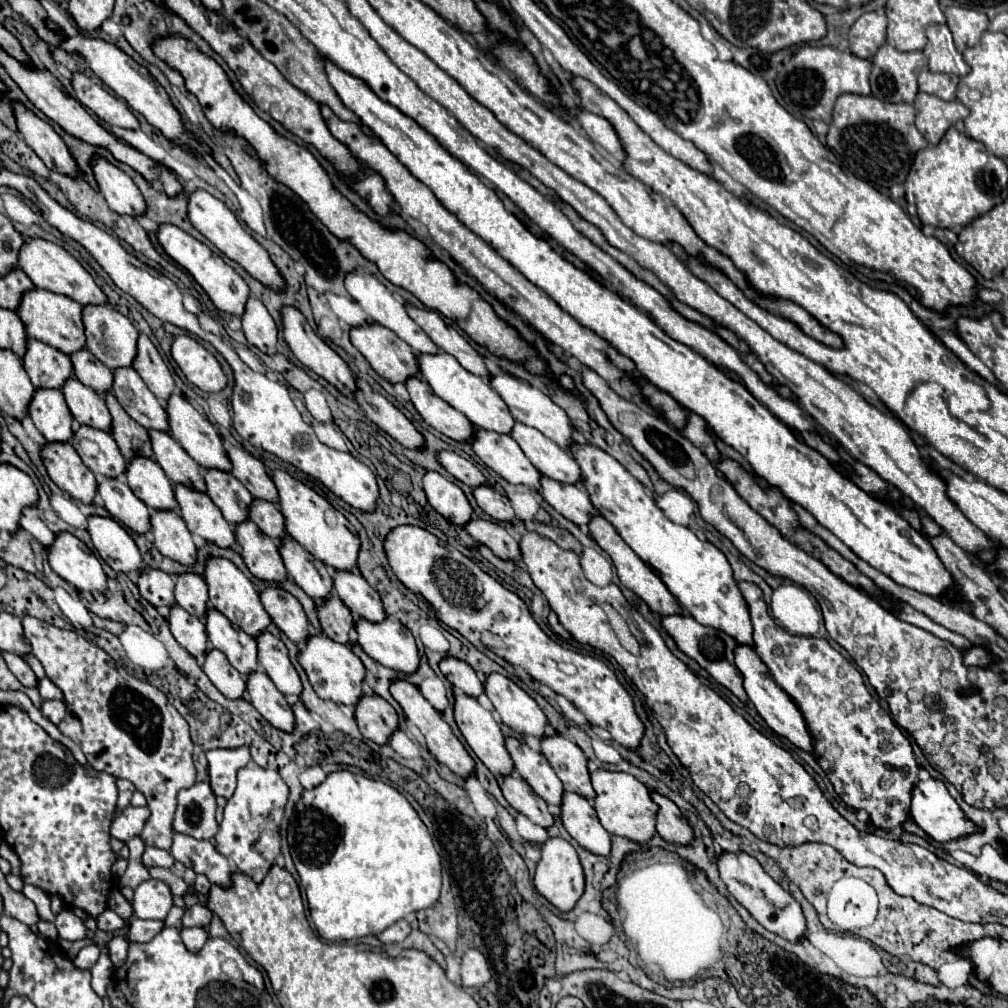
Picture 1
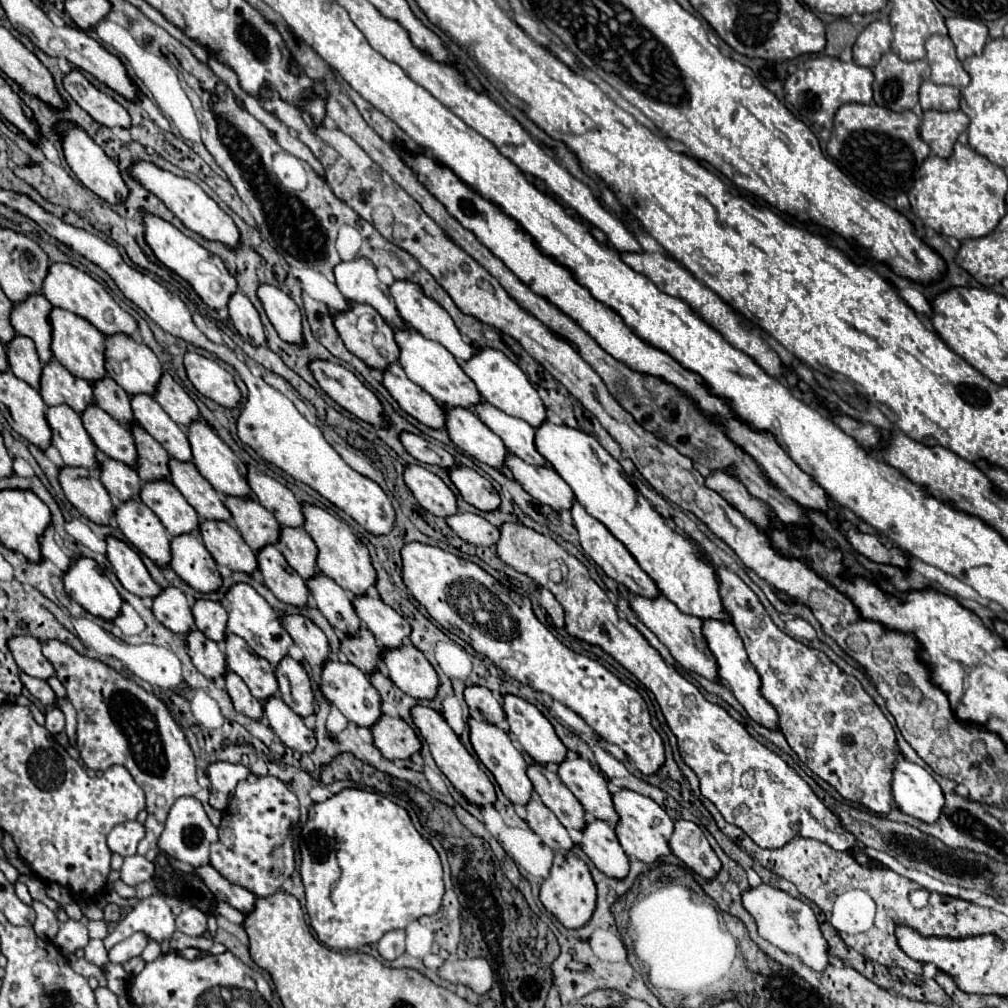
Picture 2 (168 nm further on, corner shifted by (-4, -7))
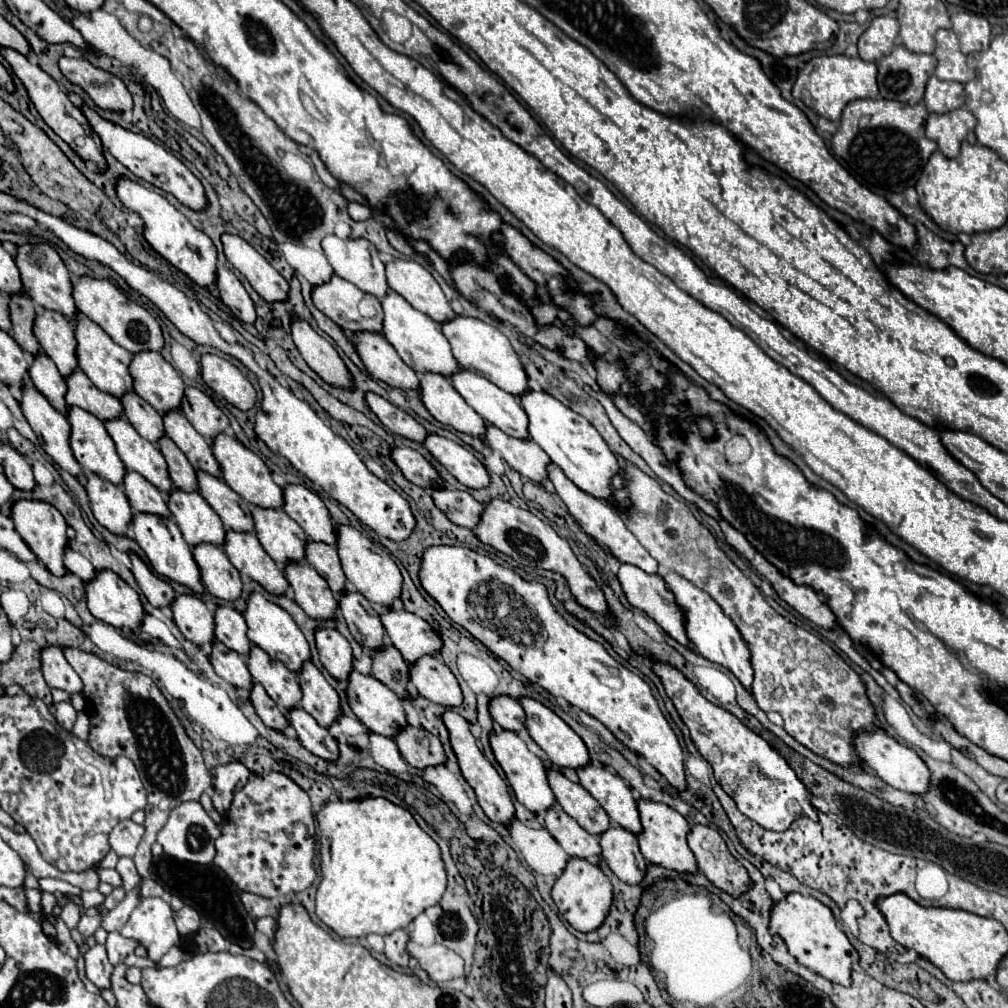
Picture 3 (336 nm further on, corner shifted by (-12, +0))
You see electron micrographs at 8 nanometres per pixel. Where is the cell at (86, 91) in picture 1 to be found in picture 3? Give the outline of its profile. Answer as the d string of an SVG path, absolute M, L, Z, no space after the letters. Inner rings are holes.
M67 58L59 60L59 68L63 76L81 86L89 98L103 110L109 112L125 112L133 110L133 100L127 86L113 74L95 68L85 58Z

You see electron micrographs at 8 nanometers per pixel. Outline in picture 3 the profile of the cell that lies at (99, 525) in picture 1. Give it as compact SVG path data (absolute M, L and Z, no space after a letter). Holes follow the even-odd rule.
M129 552L129 560L131 560L131 572L139 584L139 588L143 590L145 598L155 606L169 606L175 600L175 590L169 586L169 582L165 582L163 578L157 578L157 574L135 554Z

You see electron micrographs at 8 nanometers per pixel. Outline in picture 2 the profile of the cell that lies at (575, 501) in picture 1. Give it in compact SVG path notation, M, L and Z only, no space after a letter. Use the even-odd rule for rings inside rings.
M507 453L503 467L541 505L561 511L569 509L569 503L573 503L573 491L569 491L569 485L551 467L529 465L513 453Z

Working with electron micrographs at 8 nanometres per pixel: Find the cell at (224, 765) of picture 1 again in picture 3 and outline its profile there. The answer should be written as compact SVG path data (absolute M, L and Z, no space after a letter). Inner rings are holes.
M229 762L215 768L215 792L213 792L213 806L219 814L229 810L229 804L233 802L233 796L239 788L245 786L249 780L249 768L241 762Z

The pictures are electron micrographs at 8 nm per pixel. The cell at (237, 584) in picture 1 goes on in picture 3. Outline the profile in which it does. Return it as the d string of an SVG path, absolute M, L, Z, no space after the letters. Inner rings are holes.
M253 592L247 600L247 610L243 612L243 618L247 622L247 638L263 648L273 660L279 660L283 662L289 670L293 672L299 672L301 670L301 664L305 660L311 658L311 652L309 652L309 644L303 636L303 632L299 630L299 626L295 624L295 620L289 616L287 610L283 610L281 606L273 604L271 600L267 600L263 594L259 592Z

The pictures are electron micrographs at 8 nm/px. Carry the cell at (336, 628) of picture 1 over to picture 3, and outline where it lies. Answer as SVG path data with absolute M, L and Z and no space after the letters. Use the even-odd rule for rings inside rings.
M383 646L377 648L373 654L373 676L389 686L399 698L407 698L407 682L409 682L409 668L405 660L401 660L401 652L397 648Z

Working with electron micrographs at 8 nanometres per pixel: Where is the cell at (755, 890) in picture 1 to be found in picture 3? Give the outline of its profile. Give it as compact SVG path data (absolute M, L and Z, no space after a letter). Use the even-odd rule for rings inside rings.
M797 892L787 894L783 900L775 902L771 908L771 924L769 932L781 936L787 944L789 952L807 968L821 974L823 978L849 986L851 982L851 964L859 960L855 948L849 944L843 930L837 926L833 912L811 896L803 896Z

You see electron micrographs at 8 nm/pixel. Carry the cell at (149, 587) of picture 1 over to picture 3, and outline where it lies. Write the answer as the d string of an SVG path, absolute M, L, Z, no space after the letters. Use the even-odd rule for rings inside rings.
M181 594L171 604L173 620L187 640L193 644L213 642L213 612L193 594Z

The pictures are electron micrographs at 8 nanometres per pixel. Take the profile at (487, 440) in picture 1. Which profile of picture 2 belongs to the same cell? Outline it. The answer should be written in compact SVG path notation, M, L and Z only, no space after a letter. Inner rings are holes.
M445 403L441 407L445 413L445 431L449 439L471 457L503 471L501 455L505 455L507 449L501 439L497 439L497 435L493 435L493 431L489 431L489 427L485 427L485 423L473 415L473 411L449 407Z

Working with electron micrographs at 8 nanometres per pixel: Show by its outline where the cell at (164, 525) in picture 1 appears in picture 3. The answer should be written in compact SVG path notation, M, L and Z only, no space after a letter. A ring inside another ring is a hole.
M215 544L193 546L193 558L201 570L205 590L221 600L237 600L241 594L241 580L237 568L229 562L223 548Z

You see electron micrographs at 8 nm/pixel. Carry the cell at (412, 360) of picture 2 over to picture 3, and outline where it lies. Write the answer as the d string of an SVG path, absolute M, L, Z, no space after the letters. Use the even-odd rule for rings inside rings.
M389 290L387 298L383 298L381 304L385 312L383 336L397 350L397 354L409 368L413 368L419 376L425 376L425 372L437 372L447 378L449 372L457 372L457 368L461 368L449 348L449 340L445 340L445 334L441 332L441 326L437 322L433 322L423 312L415 310L403 296L399 296L393 290Z

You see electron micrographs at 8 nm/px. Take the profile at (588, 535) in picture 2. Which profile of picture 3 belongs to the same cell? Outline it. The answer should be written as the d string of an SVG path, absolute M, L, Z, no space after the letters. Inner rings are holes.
M551 464L549 466L549 480L553 482L559 498L565 502L567 510L571 512L571 516L579 522L579 526L603 548L607 548L619 562L623 564L633 564L637 568L641 568L643 572L649 572L649 574L657 574L657 560L649 556L649 552L639 544L639 540L629 532L629 528L625 526L625 520L621 518L621 514L609 506L607 502L599 500L599 498L593 498L589 494L585 494L583 490L579 490L565 474L559 466Z

